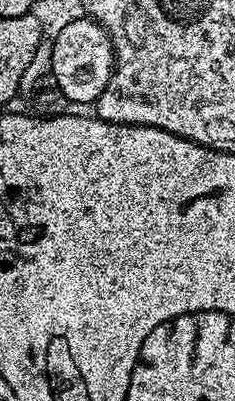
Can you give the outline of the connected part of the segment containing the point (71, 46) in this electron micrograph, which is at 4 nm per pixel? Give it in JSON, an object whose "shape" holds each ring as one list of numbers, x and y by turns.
{"shape":[[82,17,73,21,72,24,65,23,64,27,57,31,53,39,53,61,51,62,51,75,54,86,68,98,71,105,77,103,94,104,96,99,101,97,105,85,111,80,111,69,113,66,113,56,111,54,111,36,107,34,100,23,96,23,90,17]]}

